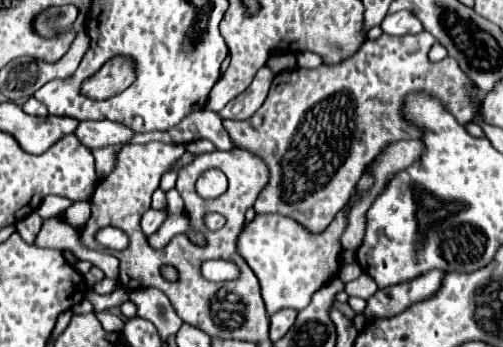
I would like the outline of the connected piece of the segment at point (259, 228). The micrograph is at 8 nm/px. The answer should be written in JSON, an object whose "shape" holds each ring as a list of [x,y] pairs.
{"shape":[[[368,167],[360,177],[348,203],[338,211],[332,223],[320,233],[312,233],[292,217],[284,217],[278,213],[256,213],[256,217],[250,223],[244,223],[238,235],[238,255],[248,263],[248,267],[258,277],[268,315],[274,315],[282,309],[302,311],[318,289],[330,283],[330,279],[338,277],[340,253],[342,253],[340,237],[348,225],[346,215],[360,199],[360,193],[368,191],[372,183],[374,183],[374,175],[372,169]]]}

